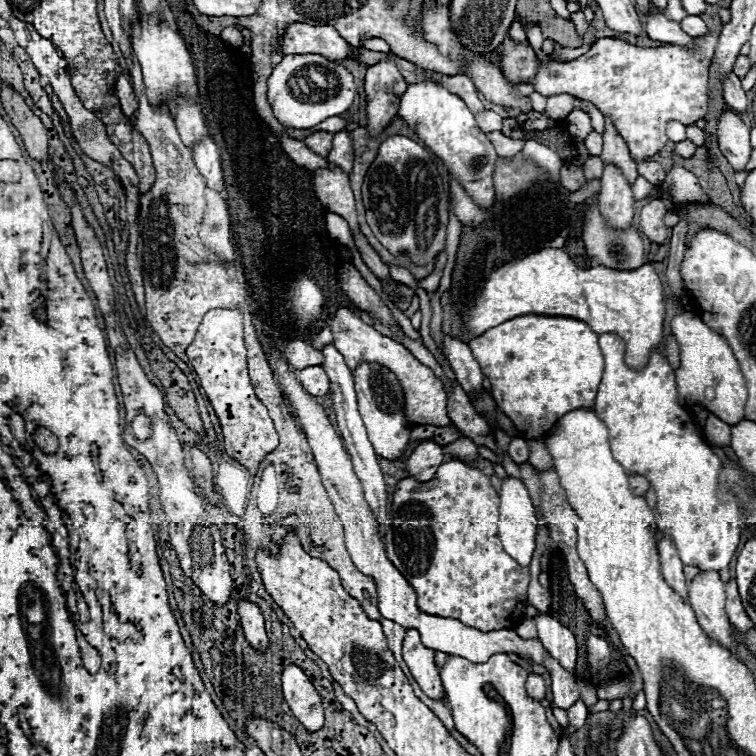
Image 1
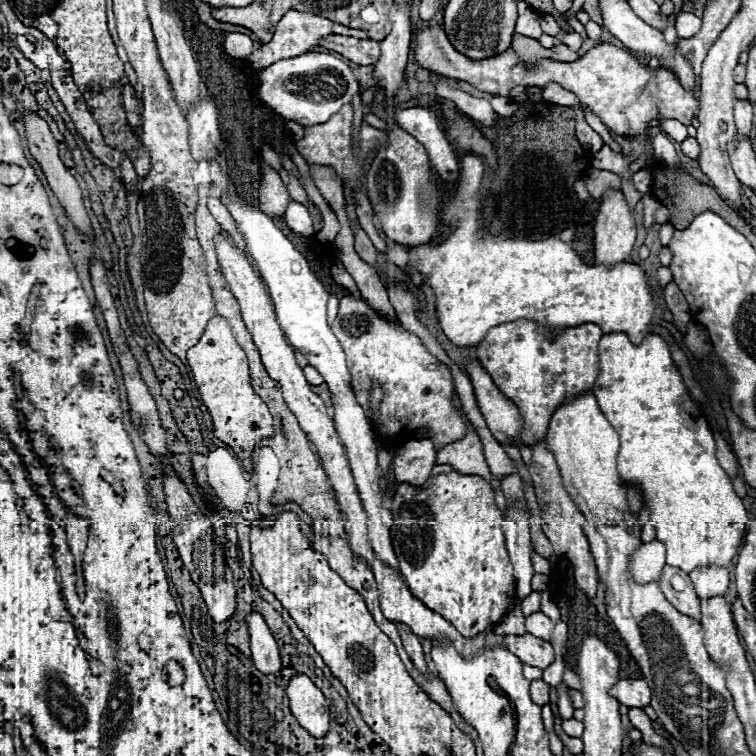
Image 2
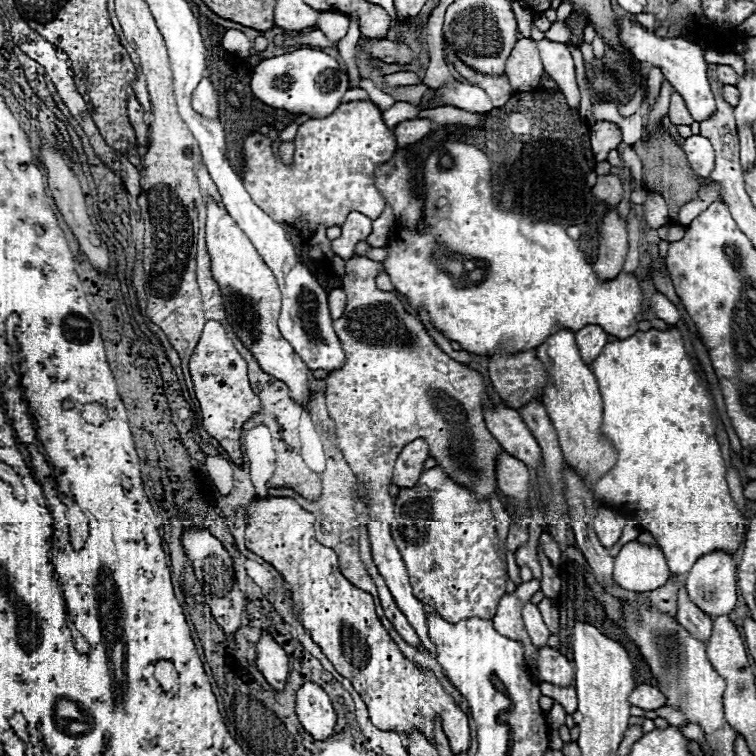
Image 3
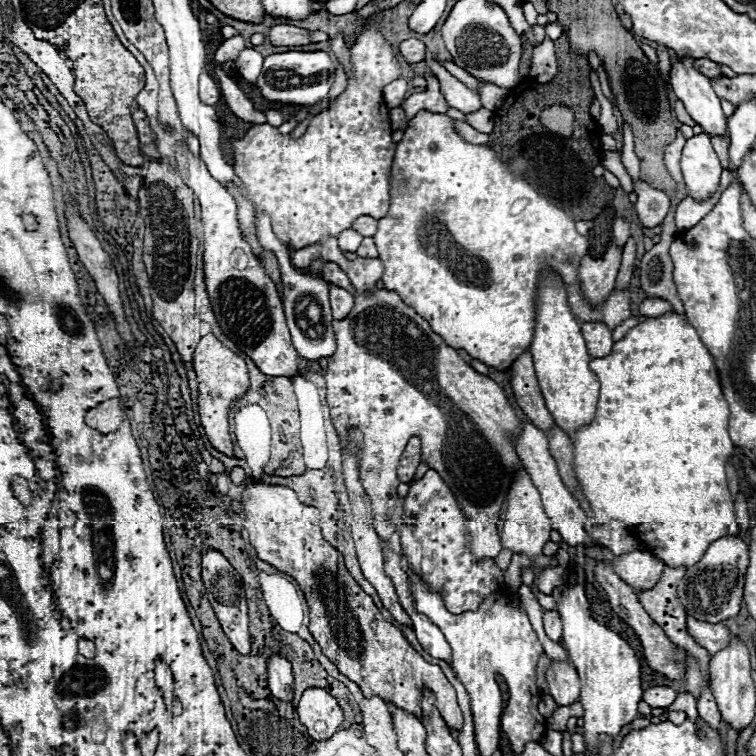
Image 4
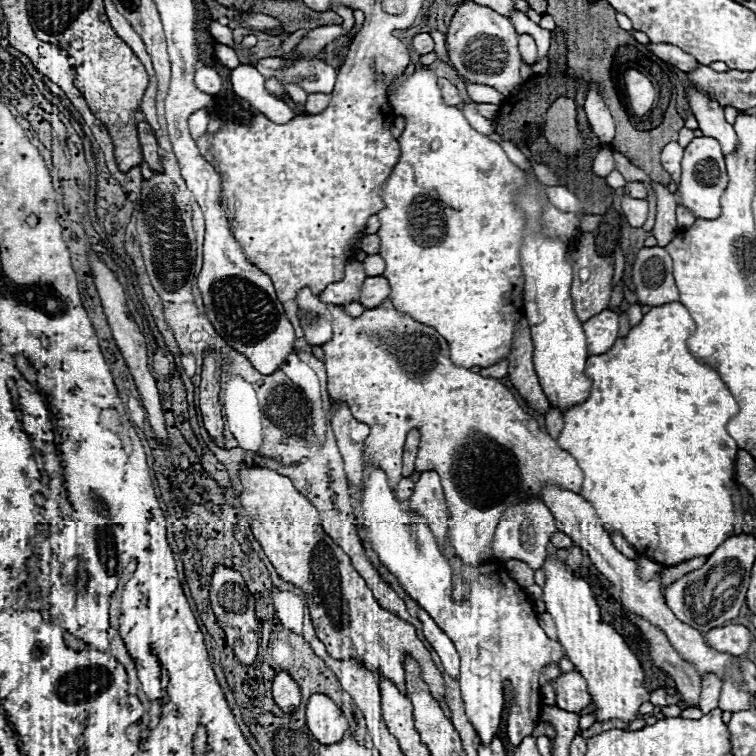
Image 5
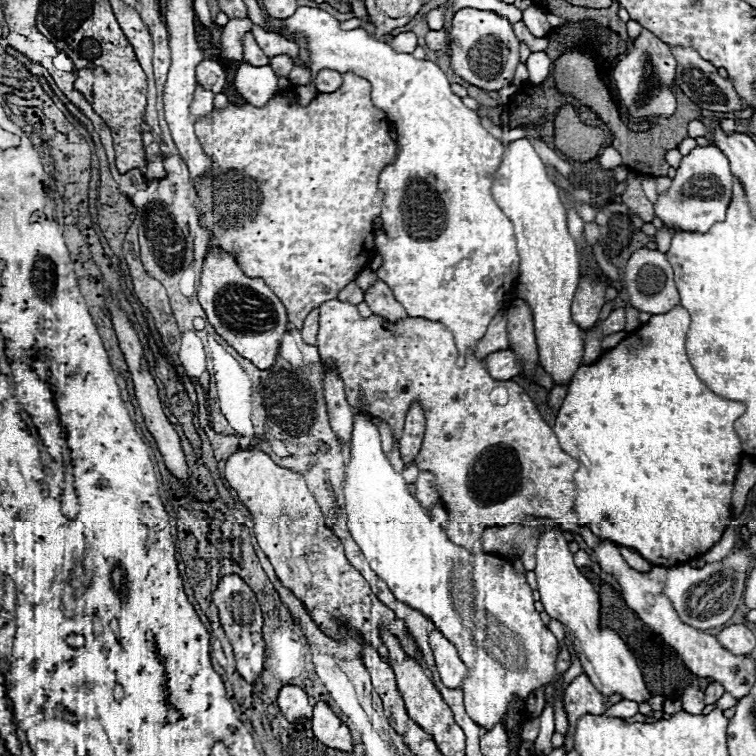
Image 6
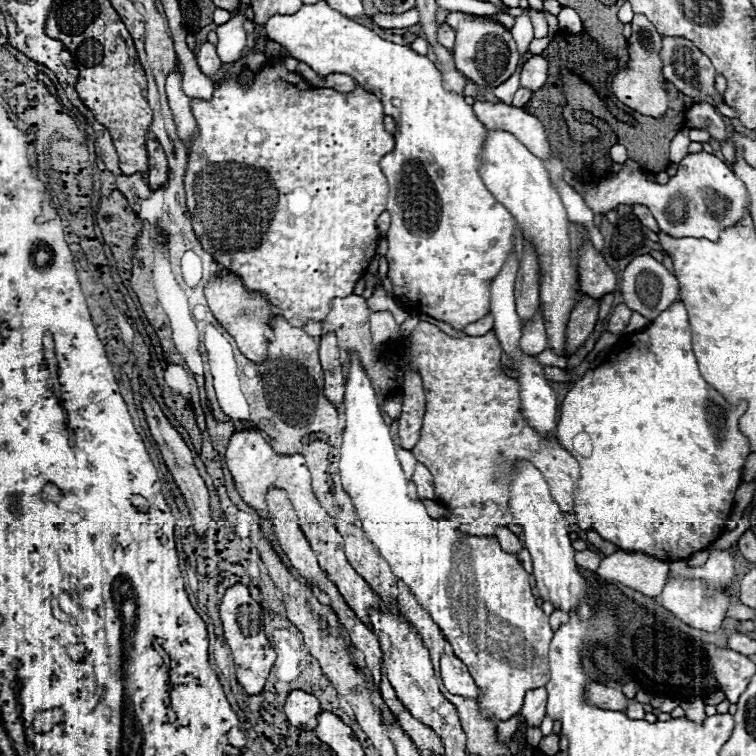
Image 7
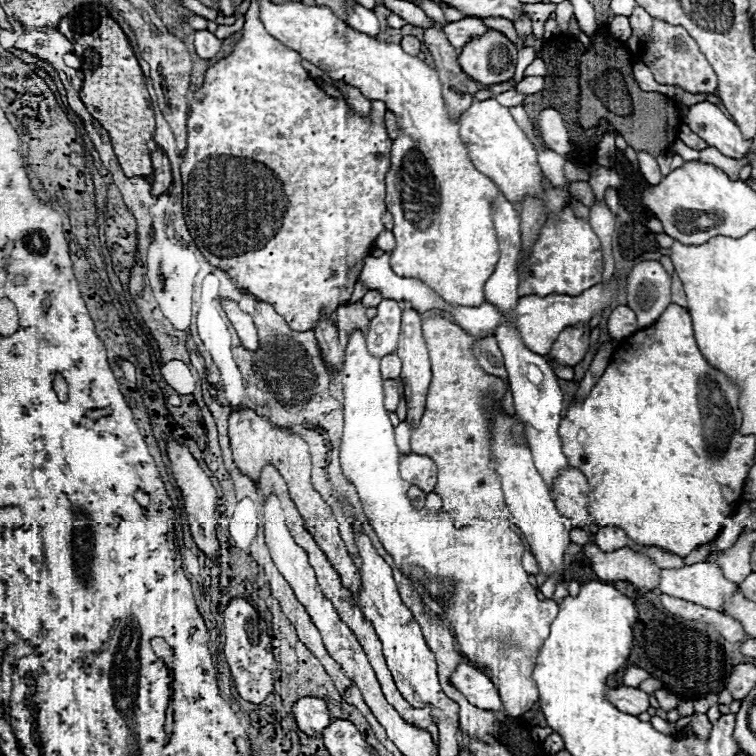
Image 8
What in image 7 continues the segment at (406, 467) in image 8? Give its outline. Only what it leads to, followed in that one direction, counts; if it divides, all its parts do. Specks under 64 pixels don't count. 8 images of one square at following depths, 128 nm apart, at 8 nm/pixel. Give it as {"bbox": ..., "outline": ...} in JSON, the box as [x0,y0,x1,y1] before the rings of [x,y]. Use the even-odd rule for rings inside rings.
{"bbox":[412,464,436,500],"outline":[[[416,464],[412,482],[416,484],[420,500],[436,500],[436,496],[434,496],[434,478],[432,478],[432,474],[430,474],[430,470],[426,466]]]}

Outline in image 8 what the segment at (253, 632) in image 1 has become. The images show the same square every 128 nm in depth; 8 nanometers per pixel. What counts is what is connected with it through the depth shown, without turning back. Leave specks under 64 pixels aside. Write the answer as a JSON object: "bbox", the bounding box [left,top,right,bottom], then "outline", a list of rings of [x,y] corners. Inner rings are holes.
{"bbox":[292,696,330,736],"outline":[[[314,696],[298,698],[292,706],[292,712],[294,712],[300,732],[304,732],[308,736],[320,734],[322,728],[326,728],[326,724],[330,724],[328,708],[322,698],[314,698]]]}

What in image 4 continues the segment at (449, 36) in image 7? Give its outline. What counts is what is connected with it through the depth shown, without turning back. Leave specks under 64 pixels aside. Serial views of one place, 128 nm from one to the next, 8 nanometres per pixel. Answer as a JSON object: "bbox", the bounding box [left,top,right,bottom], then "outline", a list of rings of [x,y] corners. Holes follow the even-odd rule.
{"bbox":[398,38,424,64],"outline":[[[410,38],[410,40],[404,40],[400,42],[398,50],[402,54],[402,58],[408,62],[408,64],[416,64],[416,62],[422,62],[424,60],[424,42],[418,40],[418,38]]]}

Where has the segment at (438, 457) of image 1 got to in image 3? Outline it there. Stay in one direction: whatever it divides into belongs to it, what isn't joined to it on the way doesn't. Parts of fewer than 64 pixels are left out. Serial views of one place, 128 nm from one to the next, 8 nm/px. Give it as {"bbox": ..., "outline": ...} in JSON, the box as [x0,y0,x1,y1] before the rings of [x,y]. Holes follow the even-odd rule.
{"bbox":[394,438,428,488],"outline":[[[418,438],[404,446],[404,450],[398,454],[396,466],[394,466],[394,482],[400,488],[412,488],[416,486],[420,474],[424,472],[424,462],[428,460],[428,444],[426,440]]]}

